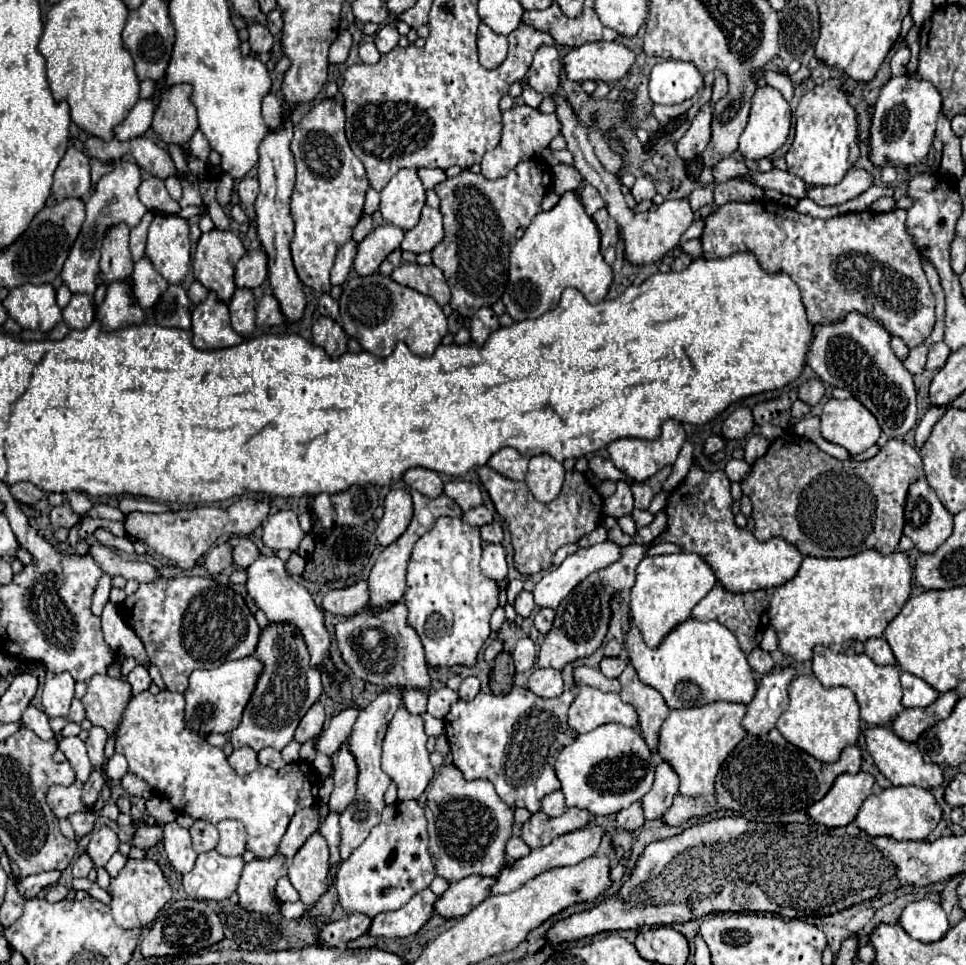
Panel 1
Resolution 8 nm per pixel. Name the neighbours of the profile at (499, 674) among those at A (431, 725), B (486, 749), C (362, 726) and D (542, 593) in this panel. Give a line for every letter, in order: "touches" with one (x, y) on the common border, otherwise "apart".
A: apart
B: touches (503, 693)
C: apart
D: apart

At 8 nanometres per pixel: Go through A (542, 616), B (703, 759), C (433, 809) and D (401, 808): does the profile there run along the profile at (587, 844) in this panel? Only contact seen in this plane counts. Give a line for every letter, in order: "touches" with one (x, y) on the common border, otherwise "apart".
A: apart
B: apart
C: touches (503, 867)
D: apart

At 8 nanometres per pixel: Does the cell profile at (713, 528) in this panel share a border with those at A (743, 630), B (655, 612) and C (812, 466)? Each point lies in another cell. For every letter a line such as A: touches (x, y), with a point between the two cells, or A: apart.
A: touches (743, 591)
B: touches (704, 561)
C: touches (782, 539)

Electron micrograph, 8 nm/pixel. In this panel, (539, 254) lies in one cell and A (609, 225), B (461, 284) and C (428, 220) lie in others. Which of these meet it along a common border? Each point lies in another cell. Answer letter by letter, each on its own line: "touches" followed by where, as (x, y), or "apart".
A: touches (599, 233)
B: touches (510, 250)
C: apart

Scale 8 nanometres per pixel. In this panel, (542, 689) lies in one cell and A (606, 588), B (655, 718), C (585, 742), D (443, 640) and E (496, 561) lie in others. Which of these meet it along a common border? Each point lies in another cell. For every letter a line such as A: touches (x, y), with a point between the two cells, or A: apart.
A: touches (550, 667)
B: apart
C: apart
D: apart
E: apart

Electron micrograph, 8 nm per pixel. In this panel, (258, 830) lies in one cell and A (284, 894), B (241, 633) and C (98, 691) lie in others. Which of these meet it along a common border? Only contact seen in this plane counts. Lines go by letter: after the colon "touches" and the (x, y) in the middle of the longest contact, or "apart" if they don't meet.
A: apart
B: touches (174, 691)
C: touches (123, 715)

